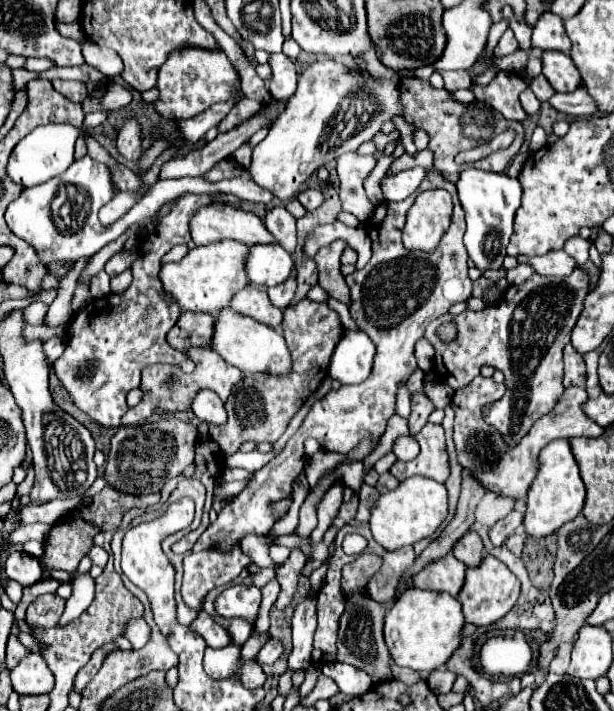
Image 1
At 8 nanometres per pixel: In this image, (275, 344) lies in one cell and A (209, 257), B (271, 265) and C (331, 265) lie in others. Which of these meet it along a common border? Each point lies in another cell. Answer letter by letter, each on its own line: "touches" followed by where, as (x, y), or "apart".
A: touches (222, 310)
B: apart
C: apart

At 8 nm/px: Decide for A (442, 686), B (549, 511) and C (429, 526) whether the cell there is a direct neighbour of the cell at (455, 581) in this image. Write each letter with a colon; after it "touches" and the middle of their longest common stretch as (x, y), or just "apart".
A: apart
B: apart
C: apart

